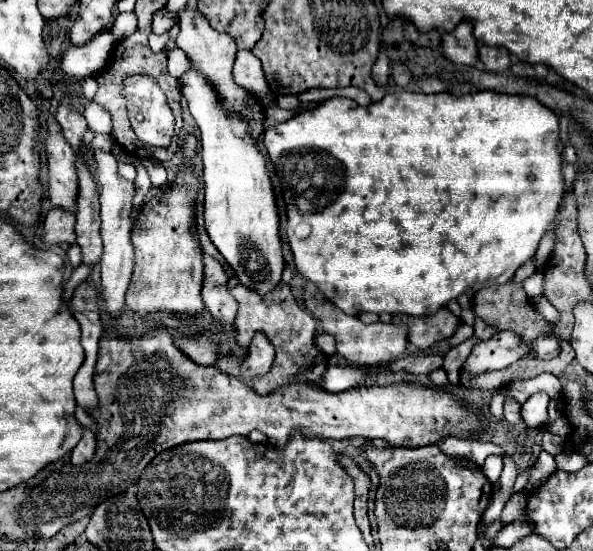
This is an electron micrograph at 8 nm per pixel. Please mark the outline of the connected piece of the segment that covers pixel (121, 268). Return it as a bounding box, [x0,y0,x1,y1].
[96,149,136,317]

